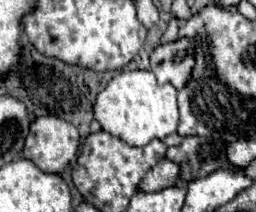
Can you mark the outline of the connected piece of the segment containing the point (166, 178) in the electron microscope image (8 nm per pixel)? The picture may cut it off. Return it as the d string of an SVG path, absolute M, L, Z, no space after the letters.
M160 161L156 163L138 183L140 191L160 191L164 187L178 183L178 169L172 165L172 161Z

